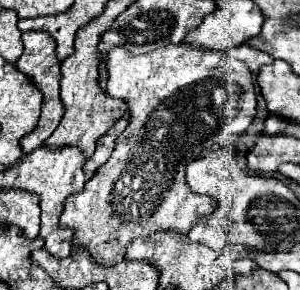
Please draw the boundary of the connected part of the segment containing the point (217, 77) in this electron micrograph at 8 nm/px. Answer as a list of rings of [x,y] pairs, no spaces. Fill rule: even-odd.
[[[185,43],[167,45],[147,55],[131,55],[131,51],[125,47],[113,47],[109,51],[107,71],[107,93],[129,103],[131,121],[129,127],[119,135],[111,159],[97,169],[97,173],[85,183],[83,191],[67,197],[59,225],[75,231],[75,249],[79,245],[87,247],[99,265],[111,267],[125,259],[125,249],[135,237],[147,237],[165,229],[189,233],[195,219],[215,211],[217,201],[213,201],[213,197],[197,195],[187,189],[185,167],[203,149],[231,145],[251,125],[255,117],[255,89],[251,73],[241,61],[225,55],[225,51],[191,49]],[[213,85],[223,85],[227,89],[227,99],[219,107],[215,107],[211,99]]]

